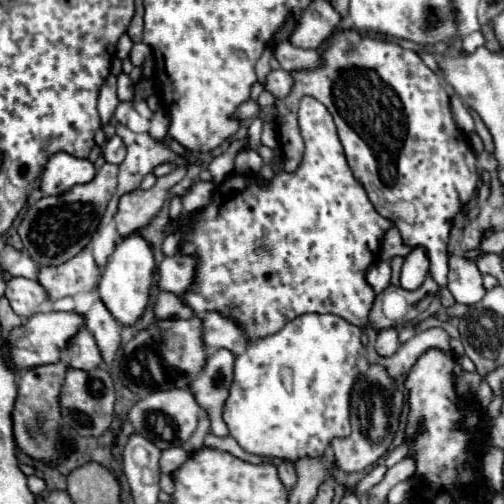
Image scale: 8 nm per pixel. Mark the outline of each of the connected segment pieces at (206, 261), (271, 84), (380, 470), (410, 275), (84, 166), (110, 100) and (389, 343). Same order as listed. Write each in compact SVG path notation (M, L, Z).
M302 98L300 102L300 112L298 112L298 124L300 124L300 130L302 130L302 138L306 142L306 150L304 150L304 160L300 164L300 168L294 172L294 174L286 174L286 172L280 172L272 178L270 184L262 186L254 176L238 176L238 174L230 174L230 178L226 178L222 184L216 186L216 192L214 192L214 198L212 202L200 210L200 214L196 214L196 222L192 226L192 232L186 236L186 244L182 248L182 254L196 254L198 256L198 270L196 270L196 282L192 286L190 292L182 294L182 300L186 304L192 306L194 312L212 312L212 310L218 310L222 314L228 314L230 318L234 318L236 322L242 324L244 332L248 338L264 338L264 336L270 336L270 334L276 334L280 332L280 328L284 328L284 324L288 324L290 320L294 320L296 316L302 316L302 314L336 314L340 318L344 318L346 322L354 324L354 326L366 326L368 322L368 312L370 312L370 306L372 306L372 300L374 300L374 290L368 286L368 282L364 280L364 274L366 274L366 268L370 264L374 264L378 260L378 248L380 248L380 238L384 236L384 232L392 226L388 220L384 220L376 210L374 206L370 204L364 188L354 180L348 164L346 164L346 158L344 158L344 150L342 150L342 144L338 140L338 134L336 134L336 126L332 122L332 116L330 112L314 98Z
M274 70L274 72L268 76L266 90L270 90L276 98L280 98L280 96L288 96L288 92L292 92L292 84L294 84L294 76L292 76L290 72Z
M376 464L374 466L374 470L370 470L360 482L358 482L358 494L364 494L364 492L368 492L372 486L376 486L382 478L384 478L384 472L386 472L386 466L384 464Z
M416 246L402 264L402 274L400 274L400 286L404 290L416 290L424 278L428 276L430 260L426 256L426 250L422 246Z
M58 152L48 160L40 188L44 194L58 196L60 192L68 192L68 188L76 184L88 184L94 174L96 170L90 160L80 160L66 152Z
M110 74L104 82L104 86L100 88L100 98L98 98L98 112L100 112L102 124L108 124L108 120L112 118L118 102L120 100L116 96L116 76Z
M386 328L386 330L380 330L378 338L376 338L376 352L384 358L392 356L396 350L398 350L398 332L394 328Z

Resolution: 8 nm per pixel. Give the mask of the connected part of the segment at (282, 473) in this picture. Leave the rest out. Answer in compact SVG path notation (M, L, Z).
M280 464L278 466L278 476L280 476L280 482L284 484L286 490L292 490L296 486L296 470L292 464Z

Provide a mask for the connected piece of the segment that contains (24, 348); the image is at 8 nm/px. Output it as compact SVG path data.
M48 312L48 314L34 314L22 324L14 328L10 338L6 340L10 348L10 362L16 368L36 368L44 364L54 364L60 360L62 352L66 350L68 342L76 332L84 326L84 316L78 312Z

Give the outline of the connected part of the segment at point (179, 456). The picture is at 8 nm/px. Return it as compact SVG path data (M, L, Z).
M170 448L170 450L162 452L160 468L162 468L162 472L174 472L176 468L180 468L184 464L184 460L188 460L188 452L184 448Z

